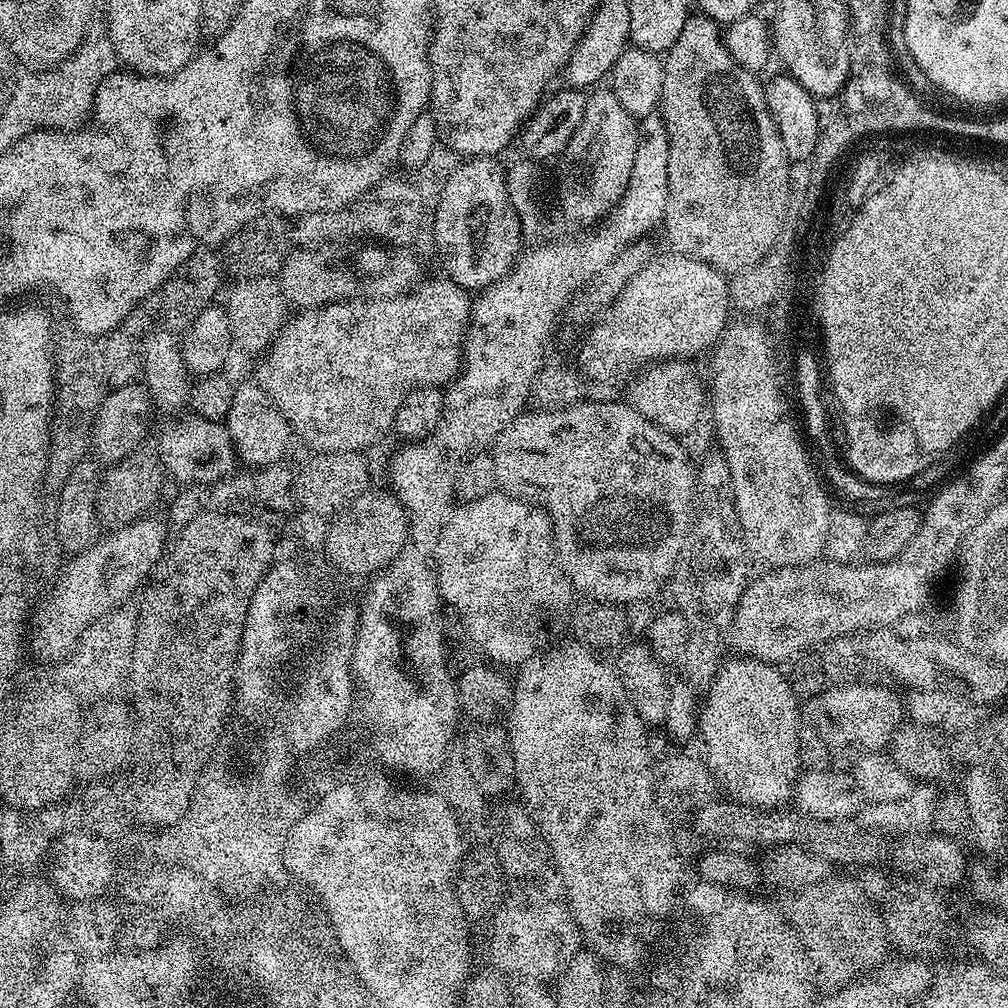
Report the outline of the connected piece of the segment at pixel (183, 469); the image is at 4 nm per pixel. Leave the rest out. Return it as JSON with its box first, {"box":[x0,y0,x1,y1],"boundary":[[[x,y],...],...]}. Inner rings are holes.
{"box":[158,414,238,486],"boundary":[[[195,414],[181,415],[179,420],[180,424],[168,424],[160,432],[158,455],[165,473],[171,479],[173,476],[174,479],[181,480],[184,486],[211,486],[233,475],[238,457],[227,423],[207,420]]]}

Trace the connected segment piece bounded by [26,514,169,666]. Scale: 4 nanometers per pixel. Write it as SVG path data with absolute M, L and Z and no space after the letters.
M149 514L129 524L121 524L113 527L109 534L101 535L90 550L82 550L82 554L71 557L56 584L56 589L48 597L41 599L35 605L30 617L30 631L26 636L26 648L41 660L42 663L59 665L67 659L77 648L77 644L83 637L83 632L92 624L104 621L111 617L117 610L123 609L129 603L132 595L135 597L141 591L142 585L151 577L155 567L166 555L169 525L155 520L155 515Z

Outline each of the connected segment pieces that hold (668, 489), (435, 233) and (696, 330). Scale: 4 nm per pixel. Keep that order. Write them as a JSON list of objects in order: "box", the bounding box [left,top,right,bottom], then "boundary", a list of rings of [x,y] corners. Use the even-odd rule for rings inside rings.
[{"box":[490,402,696,606],"boundary":[[[585,402],[578,406],[570,406],[566,410],[521,412],[514,418],[514,422],[510,422],[510,426],[506,426],[506,430],[502,430],[502,434],[490,449],[490,455],[494,462],[494,474],[499,491],[543,508],[544,513],[550,518],[554,555],[560,564],[560,569],[568,575],[573,589],[585,597],[602,600],[605,604],[629,606],[628,604],[634,603],[635,600],[644,600],[647,596],[654,595],[663,584],[665,587],[671,581],[672,571],[682,554],[682,546],[686,542],[688,531],[692,528],[692,518],[696,511],[696,468],[688,461],[683,446],[676,440],[679,439],[673,433],[664,432],[658,425],[651,424],[641,412],[636,411],[631,403],[591,404],[591,402]]]},{"box":[432,158,522,290],"boundary":[[[492,158],[465,159],[435,201],[432,236],[436,239],[440,260],[448,271],[445,272],[447,279],[469,290],[483,290],[501,280],[513,268],[522,252],[518,214],[514,214],[514,206],[510,206],[510,194],[506,190],[506,168],[496,162]]]},{"box":[575,254,730,385],"boundary":[[[675,254],[667,255],[668,256],[661,255],[659,258],[653,260],[650,266],[646,266],[646,270],[642,270],[642,274],[638,274],[638,278],[634,278],[631,283],[628,284],[623,296],[619,296],[618,299],[613,302],[612,307],[587,329],[587,332],[589,331],[588,337],[581,342],[580,353],[577,354],[577,362],[575,361],[575,363],[578,365],[579,371],[583,373],[593,385],[620,384],[623,380],[628,382],[637,375],[638,370],[647,369],[649,366],[655,366],[666,360],[693,358],[692,356],[698,355],[699,352],[706,351],[705,353],[707,353],[709,349],[715,345],[716,341],[723,336],[724,329],[727,328],[730,323],[730,317],[728,317],[728,312],[730,313],[729,277],[706,262],[698,262],[689,256],[677,256]]]}]

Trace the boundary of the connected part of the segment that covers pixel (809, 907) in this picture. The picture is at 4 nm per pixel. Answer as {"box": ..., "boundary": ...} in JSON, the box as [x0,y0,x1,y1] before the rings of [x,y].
{"box":[790,874,890,993],"boundary":[[[833,874],[795,893],[790,923],[812,963],[812,978],[821,993],[841,992],[890,956],[884,913],[857,886],[855,879]]]}

